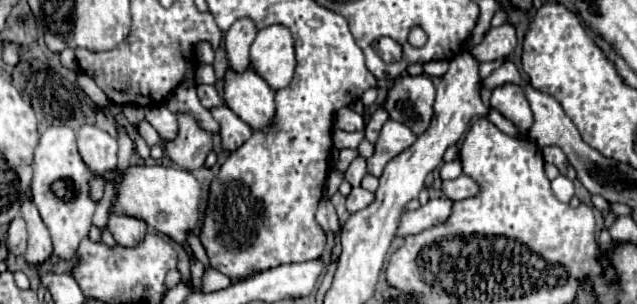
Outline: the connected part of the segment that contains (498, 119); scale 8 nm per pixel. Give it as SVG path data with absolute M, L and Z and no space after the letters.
M489 108L489 114L487 114L487 118L501 130L501 132L505 132L505 134L509 134L509 136L519 136L519 132L517 132L517 128L509 122L509 120L505 120L495 108Z

